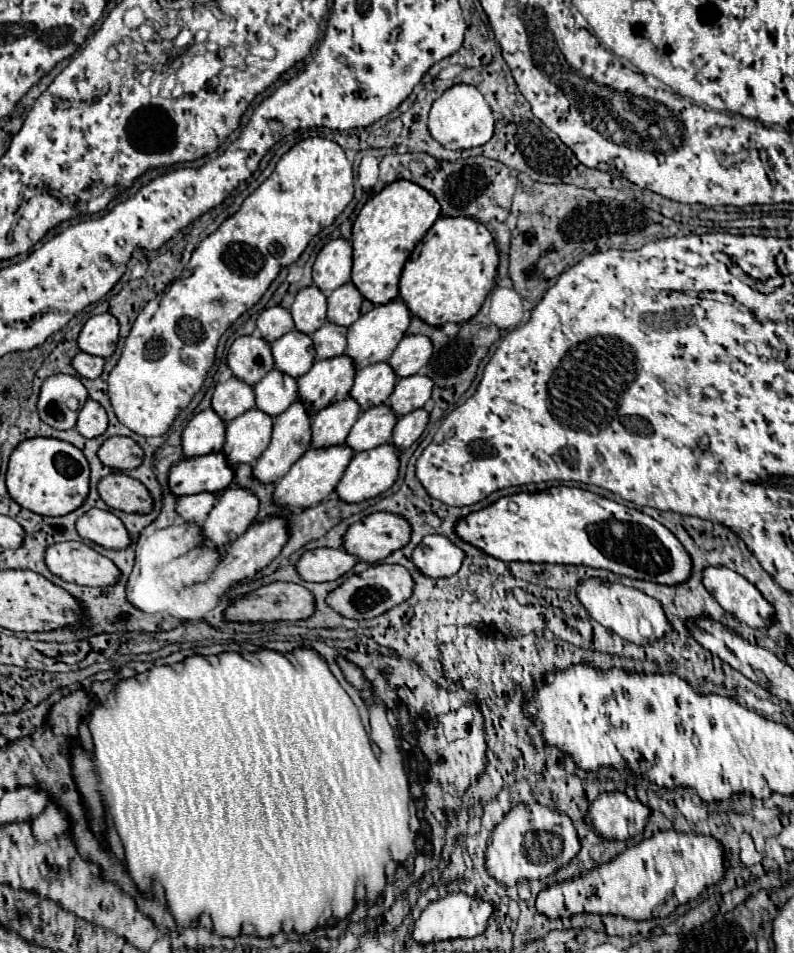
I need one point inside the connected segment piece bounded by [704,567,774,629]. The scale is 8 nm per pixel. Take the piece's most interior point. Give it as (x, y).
(737, 595)

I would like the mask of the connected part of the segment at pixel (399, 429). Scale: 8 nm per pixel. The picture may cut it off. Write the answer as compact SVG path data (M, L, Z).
M416 409L400 417L392 431L392 445L396 447L396 451L408 449L422 435L426 423L428 423L428 413L424 409Z

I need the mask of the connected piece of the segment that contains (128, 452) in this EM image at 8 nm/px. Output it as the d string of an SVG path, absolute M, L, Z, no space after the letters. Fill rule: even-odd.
M110 437L98 449L98 459L118 471L134 469L142 463L142 449L128 437Z

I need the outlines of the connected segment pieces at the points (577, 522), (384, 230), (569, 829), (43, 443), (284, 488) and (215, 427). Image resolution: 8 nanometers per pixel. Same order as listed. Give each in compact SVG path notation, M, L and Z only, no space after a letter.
M554 487L554 495L548 491L540 491L500 497L496 503L470 513L466 519L460 519L456 525L456 533L466 543L482 549L486 555L492 555L500 561L588 565L612 571L622 577L652 581L670 587L682 585L692 575L692 557L668 527L638 509L630 509L578 487Z
M394 181L378 195L370 197L352 225L352 283L364 299L374 305L386 305L398 297L400 271L412 249L422 241L424 233L440 217L438 201L420 185L410 181Z
M540 803L514 807L492 831L492 843L486 849L488 873L506 885L514 885L520 879L540 879L554 875L560 867L566 867L580 851L580 837L566 813L548 809Z
M34 437L22 441L12 451L6 471L6 487L20 507L38 515L60 517L84 503L88 495L88 475L88 461L78 447L60 439Z
M336 445L328 449L308 449L302 455L302 459L298 459L292 465L292 469L276 483L272 501L278 507L288 507L288 509L308 509L320 501L328 501L328 495L334 491L352 455L354 455L352 449L348 449L346 445Z
M200 411L194 415L186 429L182 431L182 453L186 459L202 457L208 453L216 453L224 445L226 423L212 411Z

